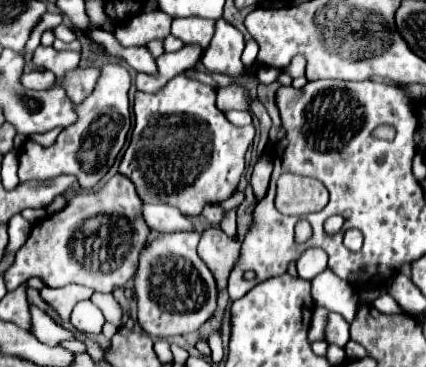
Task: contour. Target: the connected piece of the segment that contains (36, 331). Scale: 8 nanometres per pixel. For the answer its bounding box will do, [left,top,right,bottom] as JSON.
[29,304,77,346]

